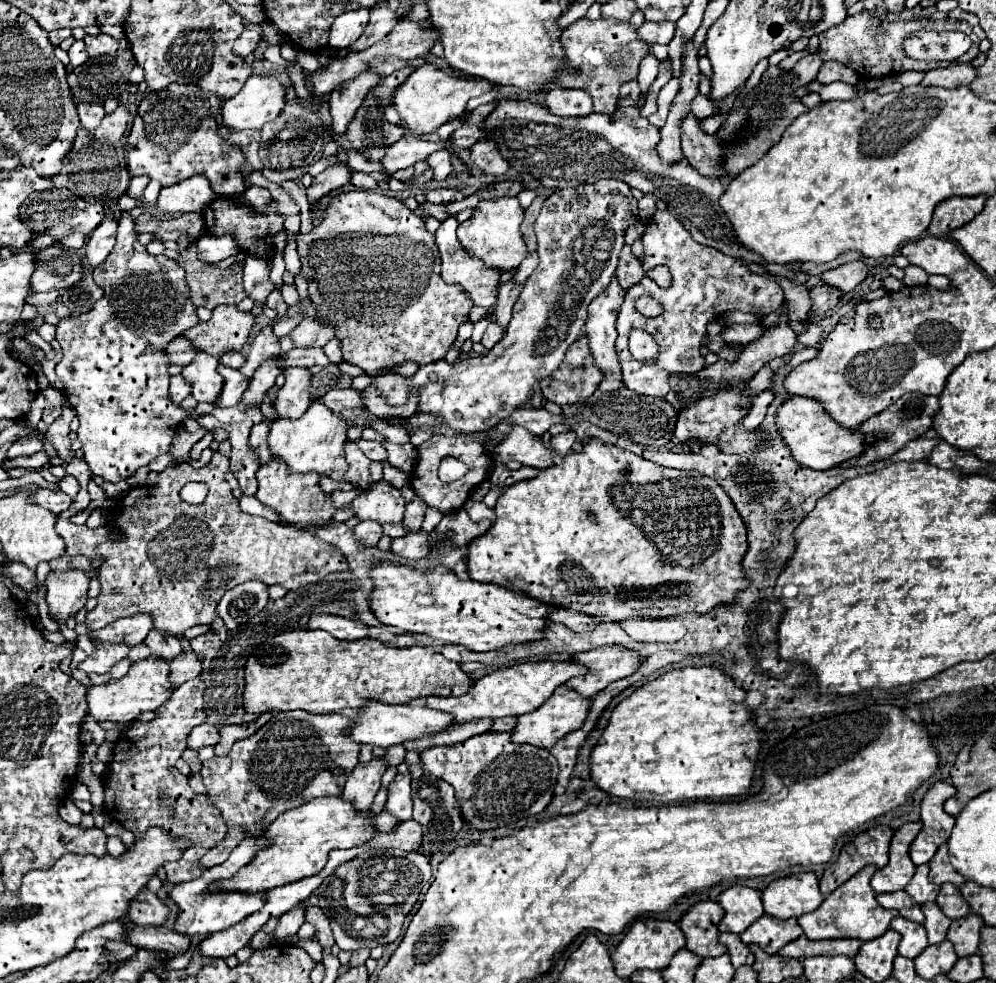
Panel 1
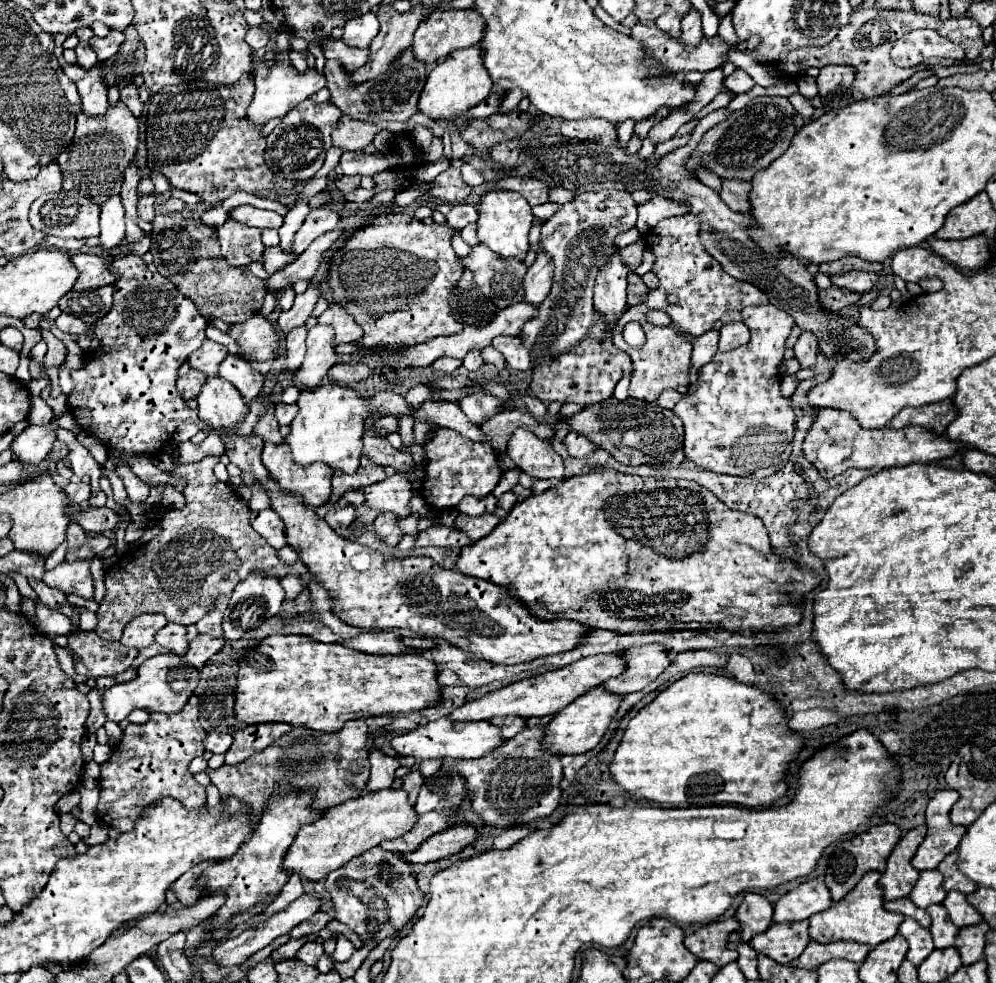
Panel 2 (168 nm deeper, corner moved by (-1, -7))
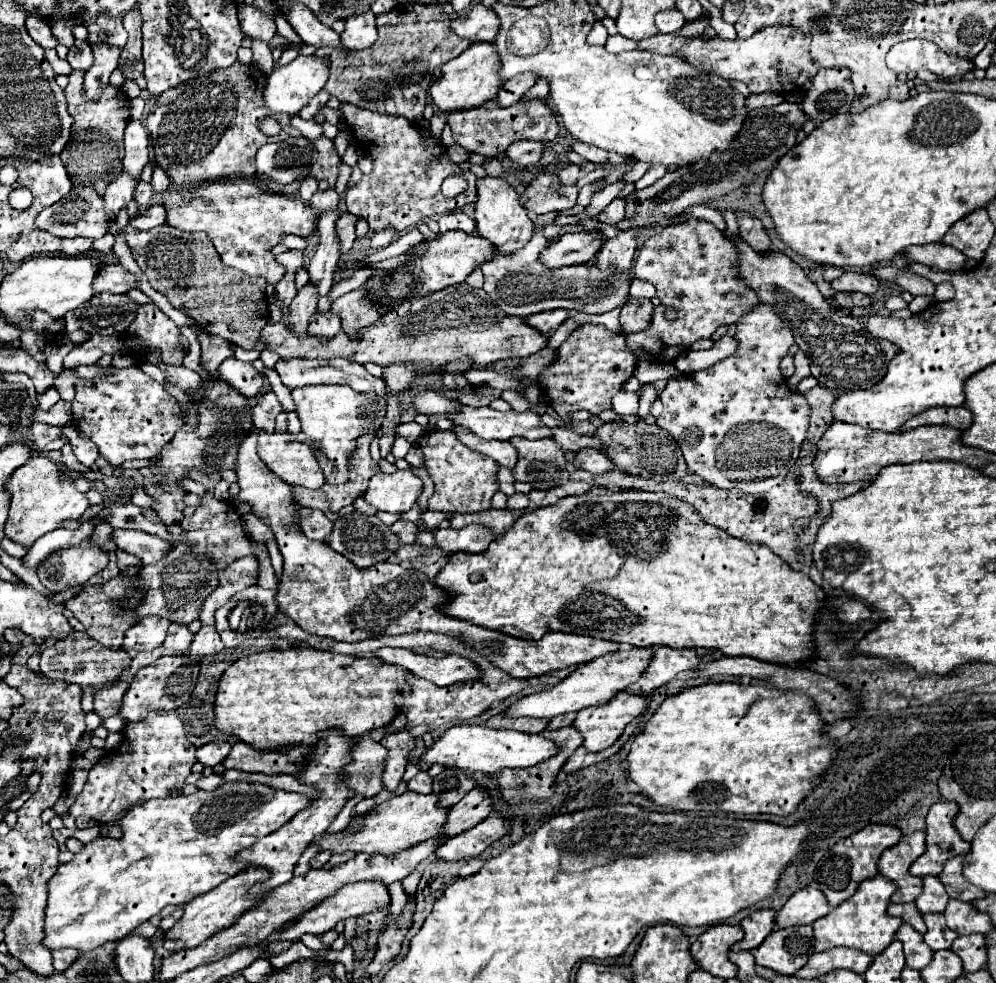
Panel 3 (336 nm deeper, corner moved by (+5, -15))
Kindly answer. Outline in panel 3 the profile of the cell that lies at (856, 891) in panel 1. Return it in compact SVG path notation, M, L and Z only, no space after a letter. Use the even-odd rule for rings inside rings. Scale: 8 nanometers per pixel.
M880 874L874 880L862 882L858 886L858 892L850 900L846 900L846 904L840 904L830 914L826 914L824 918L820 918L812 924L814 942L816 942L814 950L824 952L824 950L830 950L830 948L836 948L836 946L846 946L846 948L868 952L872 956L880 954L894 940L896 930L902 924L900 918L886 914L886 908L890 904L890 896L894 892L896 892L896 886Z

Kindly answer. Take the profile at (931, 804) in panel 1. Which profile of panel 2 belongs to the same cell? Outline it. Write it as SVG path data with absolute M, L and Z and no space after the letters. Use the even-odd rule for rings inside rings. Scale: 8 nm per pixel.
M940 790L928 802L928 810L926 810L928 834L920 844L916 856L912 858L912 866L916 870L922 872L922 870L938 868L944 856L958 848L962 836L966 834L966 828L954 826L948 818L950 808L956 804L956 800L958 800L956 790Z

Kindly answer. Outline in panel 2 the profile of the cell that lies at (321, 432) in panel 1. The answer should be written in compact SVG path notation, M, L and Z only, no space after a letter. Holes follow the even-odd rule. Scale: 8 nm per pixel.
M322 384L316 390L302 390L298 396L298 416L290 424L292 432L286 438L294 462L300 466L324 462L346 474L354 474L360 466L362 456L362 434L364 422L372 414L364 396L352 388Z

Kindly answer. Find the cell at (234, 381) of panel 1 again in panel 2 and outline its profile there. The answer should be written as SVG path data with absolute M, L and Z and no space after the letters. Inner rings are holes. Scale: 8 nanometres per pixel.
M228 354L220 364L220 376L230 384L234 384L246 402L258 398L264 386L264 374L254 370L244 358L232 354Z

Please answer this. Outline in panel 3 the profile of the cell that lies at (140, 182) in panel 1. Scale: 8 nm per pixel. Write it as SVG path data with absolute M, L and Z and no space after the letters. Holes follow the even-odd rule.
M154 168L154 174L152 174L152 188L154 188L154 192L166 192L168 188L170 188L170 180L168 180L168 176L166 176L166 172L162 170L162 168Z

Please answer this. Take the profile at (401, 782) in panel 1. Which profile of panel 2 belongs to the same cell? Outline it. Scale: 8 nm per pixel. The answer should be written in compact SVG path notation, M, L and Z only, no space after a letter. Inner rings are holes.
M412 770L408 776L404 776L404 784L402 784L402 788L408 792L410 800L416 800L416 796L418 796L422 784L424 784L424 776L422 776L422 772L420 772L420 770Z

